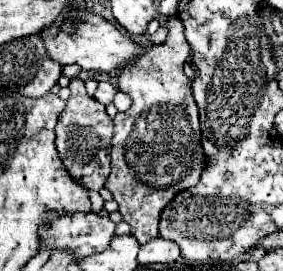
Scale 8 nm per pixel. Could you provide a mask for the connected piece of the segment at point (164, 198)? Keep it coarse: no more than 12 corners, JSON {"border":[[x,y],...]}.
{"border":[[183,22],[121,70],[105,188],[141,242],[207,158]]}

